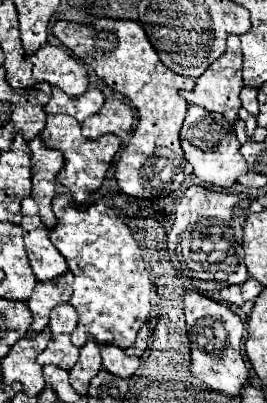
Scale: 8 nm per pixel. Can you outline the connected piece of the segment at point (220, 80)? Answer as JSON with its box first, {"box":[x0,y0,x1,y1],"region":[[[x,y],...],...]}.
{"box":[186,34,242,124],"region":[[[236,34],[228,36],[228,48],[226,52],[208,66],[208,70],[196,80],[196,86],[192,92],[186,94],[186,100],[190,104],[198,104],[210,112],[222,114],[230,124],[238,120],[238,110],[240,110],[240,88],[242,88],[242,50],[240,50],[240,38]]]}

